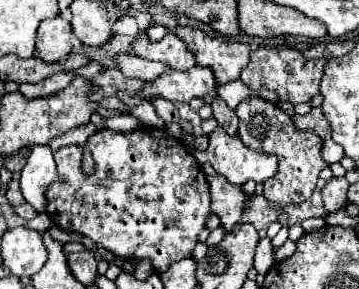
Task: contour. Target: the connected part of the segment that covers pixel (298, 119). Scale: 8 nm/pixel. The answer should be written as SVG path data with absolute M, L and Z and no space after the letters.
M314 108L310 114L306 116L294 116L294 124L300 128L300 130L314 130L322 140L330 140L332 138L332 128L330 128L330 122L324 118L322 110L320 108Z

